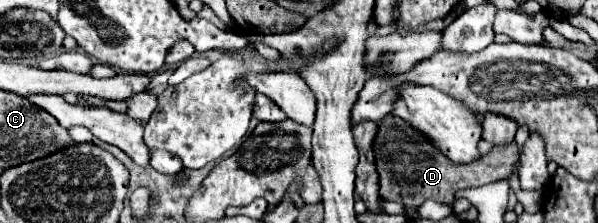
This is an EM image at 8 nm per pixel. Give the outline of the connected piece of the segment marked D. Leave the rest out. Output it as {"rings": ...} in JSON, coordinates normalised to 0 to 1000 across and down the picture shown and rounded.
{"rings":[[[647,516],[640,543],[634,543],[634,596],[624,668],[627,668],[634,821],[637,821],[637,857],[634,857],[637,892],[664,901],[677,928],[701,928],[714,892],[754,910],[768,848],[804,839],[834,803],[848,803],[858,776],[861,731],[868,722],[868,659],[858,632],[851,650],[824,659],[824,677],[818,677],[808,713],[794,731],[764,749],[737,677],[731,677],[714,623],[707,623],[707,605],[701,605],[691,570],[684,570],[661,516]]]}

